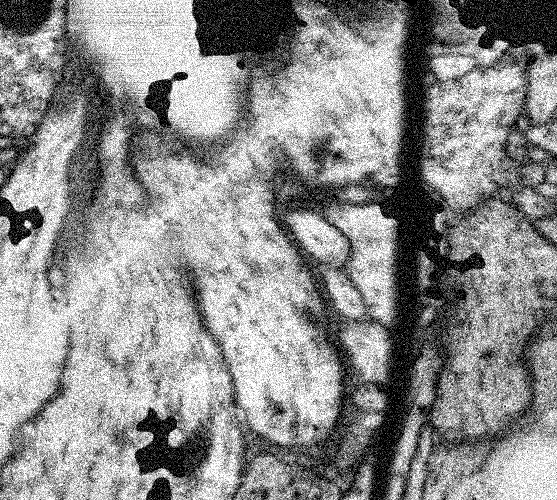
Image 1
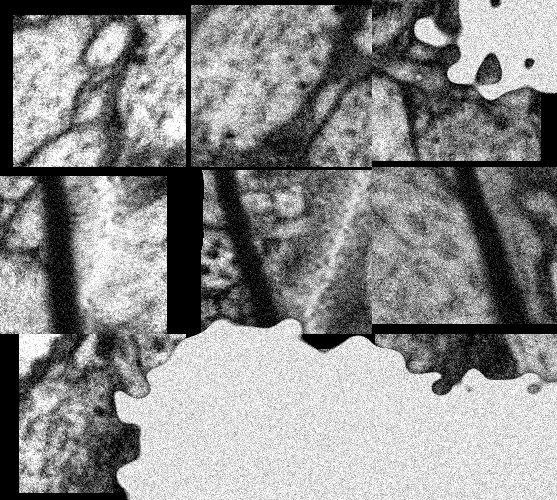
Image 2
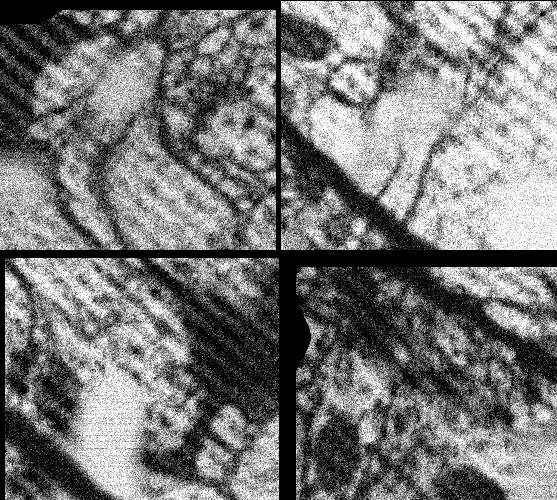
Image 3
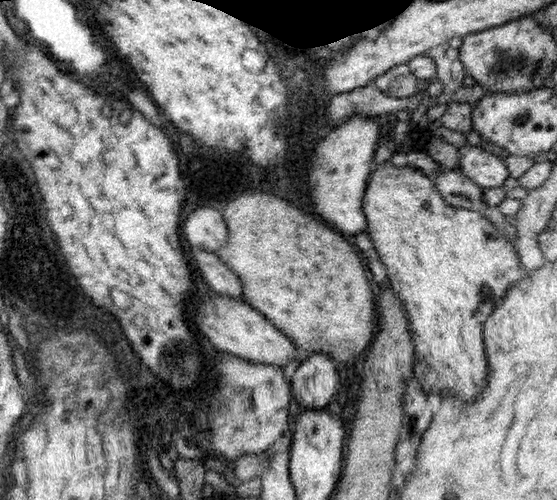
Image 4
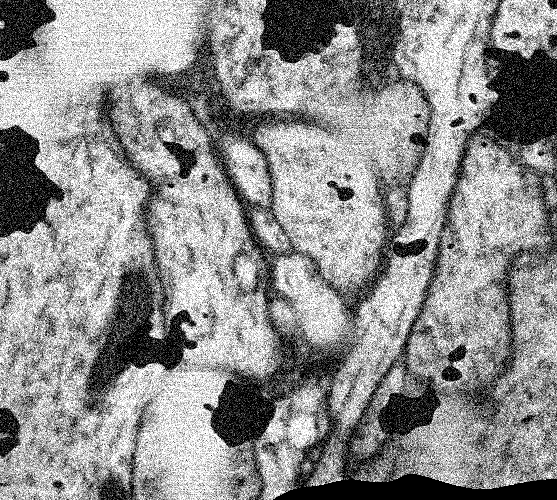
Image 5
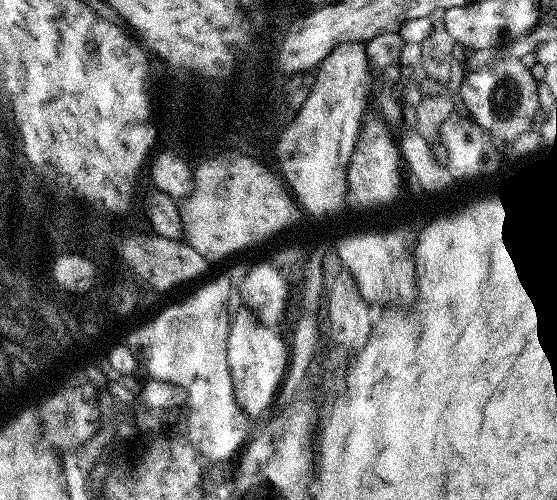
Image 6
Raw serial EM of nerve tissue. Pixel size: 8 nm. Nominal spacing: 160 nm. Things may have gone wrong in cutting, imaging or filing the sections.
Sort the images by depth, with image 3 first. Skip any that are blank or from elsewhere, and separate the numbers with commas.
3, 6, 4, 2, 1, 5

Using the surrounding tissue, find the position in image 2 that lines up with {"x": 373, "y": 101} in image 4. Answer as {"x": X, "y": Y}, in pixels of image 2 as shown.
{"x": 312, "y": 224}

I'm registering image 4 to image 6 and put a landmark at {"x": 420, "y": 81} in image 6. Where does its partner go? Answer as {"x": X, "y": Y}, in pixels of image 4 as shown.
{"x": 435, "y": 108}

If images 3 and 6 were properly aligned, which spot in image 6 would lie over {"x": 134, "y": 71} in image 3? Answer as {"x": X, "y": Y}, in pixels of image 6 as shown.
{"x": 348, "y": 50}

